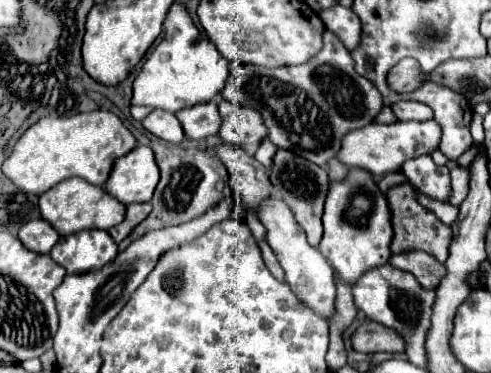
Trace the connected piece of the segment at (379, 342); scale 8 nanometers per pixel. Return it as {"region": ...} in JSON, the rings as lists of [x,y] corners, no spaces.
{"region":[[[364,322],[352,336],[354,348],[358,352],[390,352],[404,354],[406,340],[392,328],[386,328],[376,322]]]}

